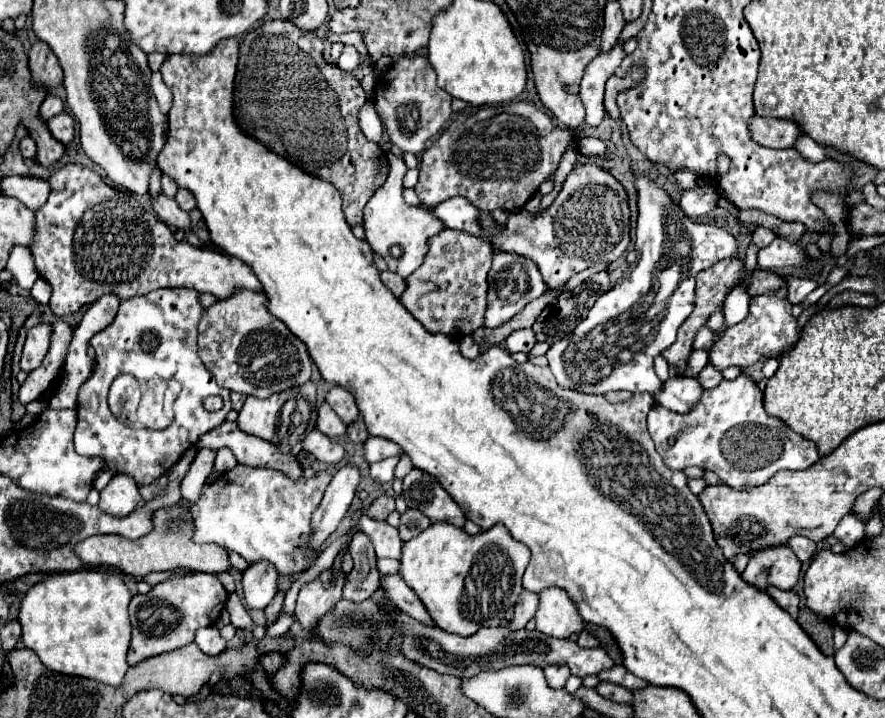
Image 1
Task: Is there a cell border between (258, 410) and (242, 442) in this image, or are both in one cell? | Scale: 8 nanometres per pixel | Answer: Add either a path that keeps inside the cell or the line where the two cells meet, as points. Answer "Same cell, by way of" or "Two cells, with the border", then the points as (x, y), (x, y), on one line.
Two cells, with the border (237, 423), (245, 433), (273, 443), (285, 455), (297, 456)

